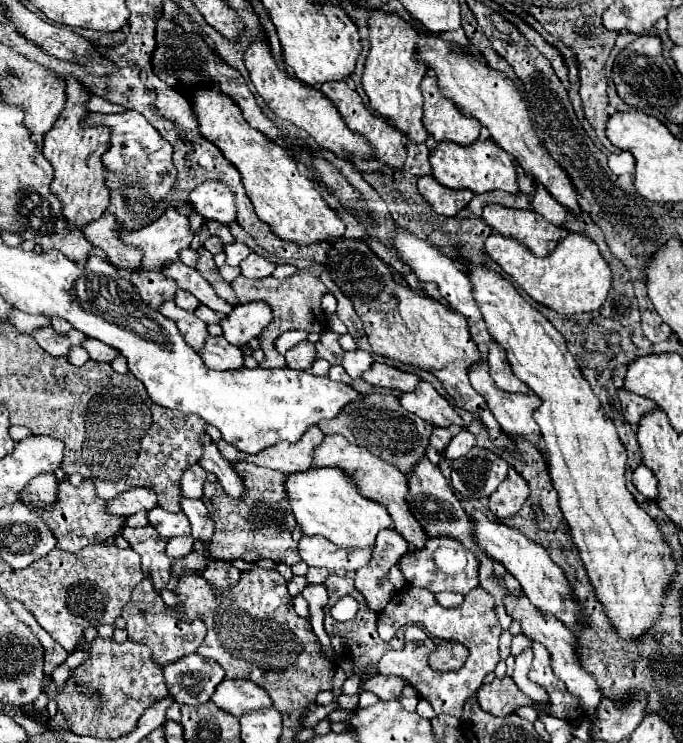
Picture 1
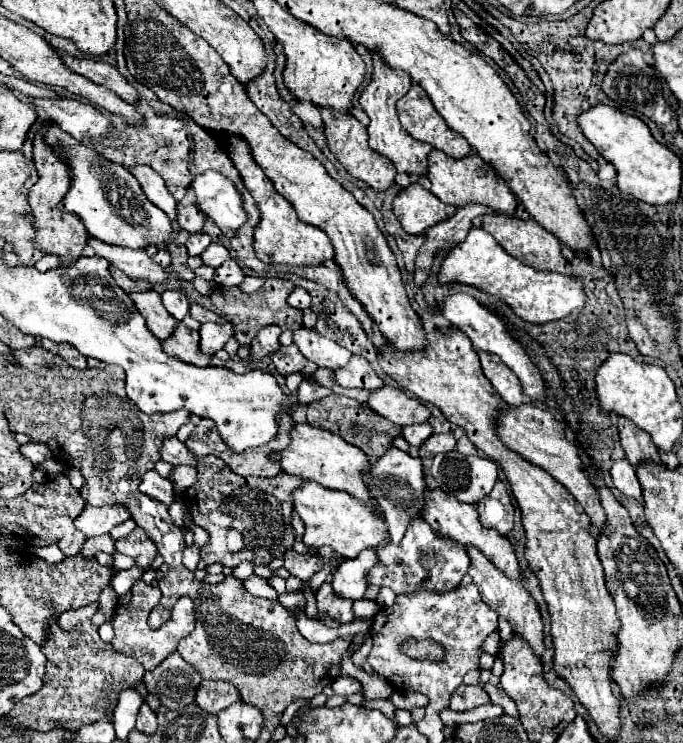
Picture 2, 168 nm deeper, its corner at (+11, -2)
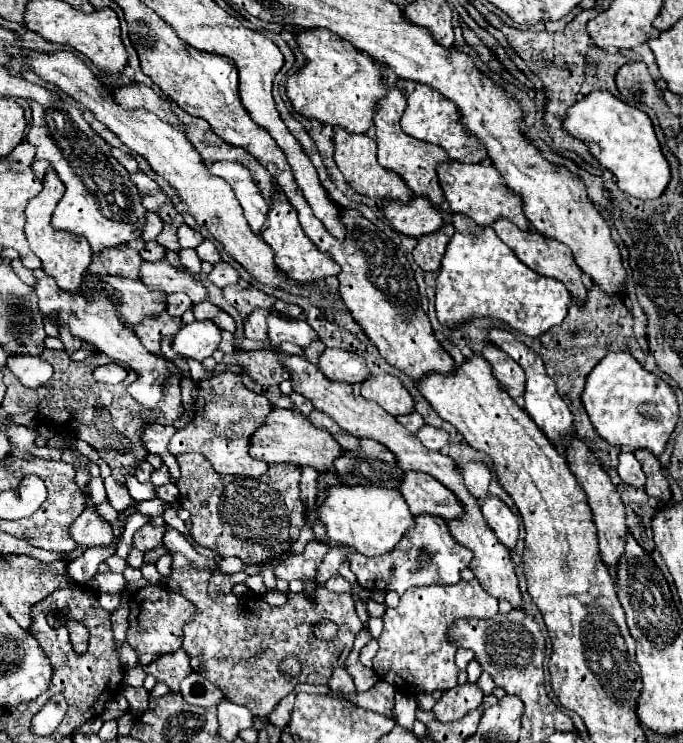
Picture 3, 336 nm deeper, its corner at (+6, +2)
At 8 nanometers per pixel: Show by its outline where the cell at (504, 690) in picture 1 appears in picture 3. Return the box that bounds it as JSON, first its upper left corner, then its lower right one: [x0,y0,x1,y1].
[433,684,483,722]

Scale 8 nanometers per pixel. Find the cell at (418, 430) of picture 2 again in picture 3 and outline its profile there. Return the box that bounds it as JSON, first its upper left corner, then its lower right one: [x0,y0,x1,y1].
[397,412,425,434]

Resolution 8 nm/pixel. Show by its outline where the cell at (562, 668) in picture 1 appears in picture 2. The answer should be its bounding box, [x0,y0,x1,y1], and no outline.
[468,548,544,656]

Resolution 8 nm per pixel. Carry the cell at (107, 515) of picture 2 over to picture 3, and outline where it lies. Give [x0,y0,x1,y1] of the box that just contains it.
[69,508,113,546]

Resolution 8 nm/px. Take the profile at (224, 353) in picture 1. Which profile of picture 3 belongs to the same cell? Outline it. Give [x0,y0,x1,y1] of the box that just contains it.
[133,312,181,352]

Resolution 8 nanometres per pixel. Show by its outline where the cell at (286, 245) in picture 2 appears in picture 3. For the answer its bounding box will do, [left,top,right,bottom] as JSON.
[263,192,339,282]

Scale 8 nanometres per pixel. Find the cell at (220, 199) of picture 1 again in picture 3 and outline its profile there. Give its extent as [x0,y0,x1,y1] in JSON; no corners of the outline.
[209,162,269,234]

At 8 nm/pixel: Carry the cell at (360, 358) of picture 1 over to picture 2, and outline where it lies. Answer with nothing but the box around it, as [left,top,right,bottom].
[294,328,352,370]

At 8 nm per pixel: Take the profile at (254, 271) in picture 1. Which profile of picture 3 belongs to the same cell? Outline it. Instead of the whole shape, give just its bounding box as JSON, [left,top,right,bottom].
[207,262,239,288]

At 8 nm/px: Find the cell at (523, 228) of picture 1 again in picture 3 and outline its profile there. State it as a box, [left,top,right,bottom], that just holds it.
[493,220,587,306]

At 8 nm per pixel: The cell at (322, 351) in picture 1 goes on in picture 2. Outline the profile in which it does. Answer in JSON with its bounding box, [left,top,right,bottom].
[272,344,318,376]

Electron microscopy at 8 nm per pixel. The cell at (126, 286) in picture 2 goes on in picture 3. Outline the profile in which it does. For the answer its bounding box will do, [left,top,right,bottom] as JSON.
[99,244,143,278]

